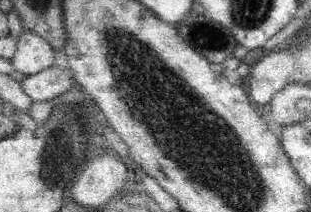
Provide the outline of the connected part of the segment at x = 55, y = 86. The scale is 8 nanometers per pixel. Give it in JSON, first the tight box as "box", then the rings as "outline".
{"box":[19,66,71,101],"outline":[[[51,66],[19,82],[21,90],[31,101],[48,101],[71,87],[71,74],[66,66]]]}

